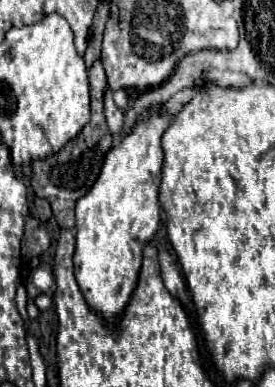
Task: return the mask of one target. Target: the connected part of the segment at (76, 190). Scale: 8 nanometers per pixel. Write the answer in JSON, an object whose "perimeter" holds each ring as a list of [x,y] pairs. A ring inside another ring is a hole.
{"perimeter":[[[95,61],[89,67],[89,83],[91,83],[91,121],[59,153],[33,161],[31,187],[37,197],[43,197],[51,203],[53,217],[57,219],[57,225],[61,229],[71,229],[75,225],[73,223],[75,221],[75,215],[73,215],[75,203],[83,195],[87,195],[89,189],[93,187],[93,183],[97,181],[101,167],[105,163],[105,155],[109,153],[109,149],[113,145],[111,131],[105,123],[105,113],[103,113],[103,97],[105,97],[105,89],[107,89],[107,79],[105,79],[105,71],[103,71],[101,61]]]}

